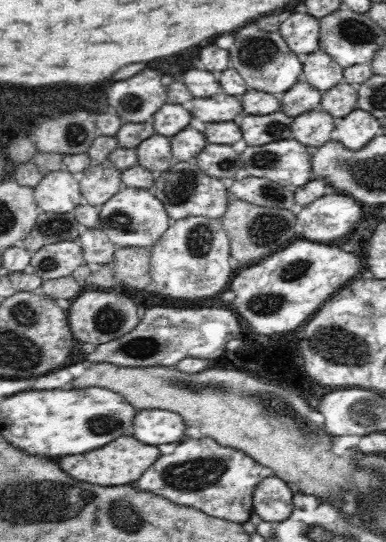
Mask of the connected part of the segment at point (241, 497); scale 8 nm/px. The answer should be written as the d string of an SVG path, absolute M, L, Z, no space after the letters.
M210 437L180 441L173 453L161 455L135 482L135 487L161 495L178 505L193 507L208 516L228 520L237 524L255 520L253 513L253 493L264 479L272 477L273 471L259 464L253 457L240 449L224 447Z

